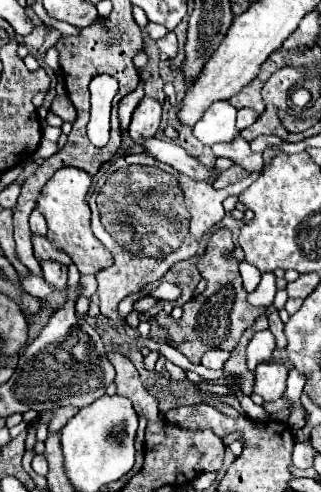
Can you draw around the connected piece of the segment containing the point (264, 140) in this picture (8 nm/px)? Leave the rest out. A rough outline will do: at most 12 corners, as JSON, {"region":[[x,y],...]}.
{"region":[[262,135],[250,142],[252,151],[262,153],[269,145],[285,142],[274,135]]}

